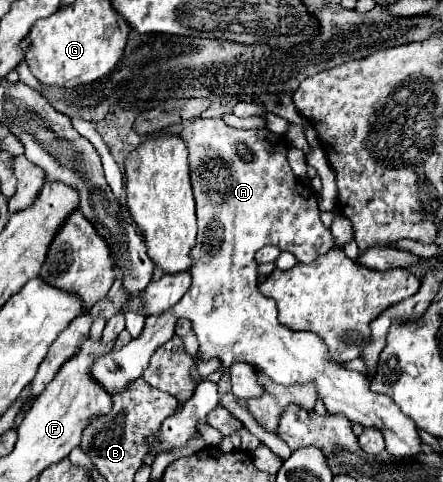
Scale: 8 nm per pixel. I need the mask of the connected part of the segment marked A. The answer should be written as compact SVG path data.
M195 118L193 122L185 124L185 128L179 134L183 142L187 142L189 150L189 166L191 166L191 186L197 202L197 222L199 222L199 234L197 234L197 246L193 248L193 284L187 290L187 294L169 310L161 312L159 316L149 316L145 320L143 334L135 340L131 340L121 350L113 350L93 364L91 374L105 386L109 394L123 390L129 382L137 380L145 366L149 364L149 358L153 352L173 338L175 322L179 318L187 318L193 324L193 332L199 340L199 352L201 360L207 362L211 358L219 358L227 368L233 362L247 362L255 366L257 370L263 370L273 382L283 386L293 384L307 384L315 382L317 394L323 398L327 412L331 414L345 414L351 422L357 422L365 428L377 428L383 432L387 452L397 460L409 460L421 454L421 438L417 432L417 426L411 418L407 418L389 396L375 394L369 388L369 380L361 372L353 372L343 368L337 362L329 360L327 346L317 338L313 332L295 332L287 326L281 326L277 320L277 308L271 298L265 298L257 290L257 264L255 264L255 252L261 246L273 244L279 250L291 252L299 262L313 262L317 256L325 254L333 248L333 236L329 228L323 226L319 220L319 206L317 206L317 194L301 184L287 162L287 140L283 136L273 134L271 130L237 130L223 122L223 118Z

